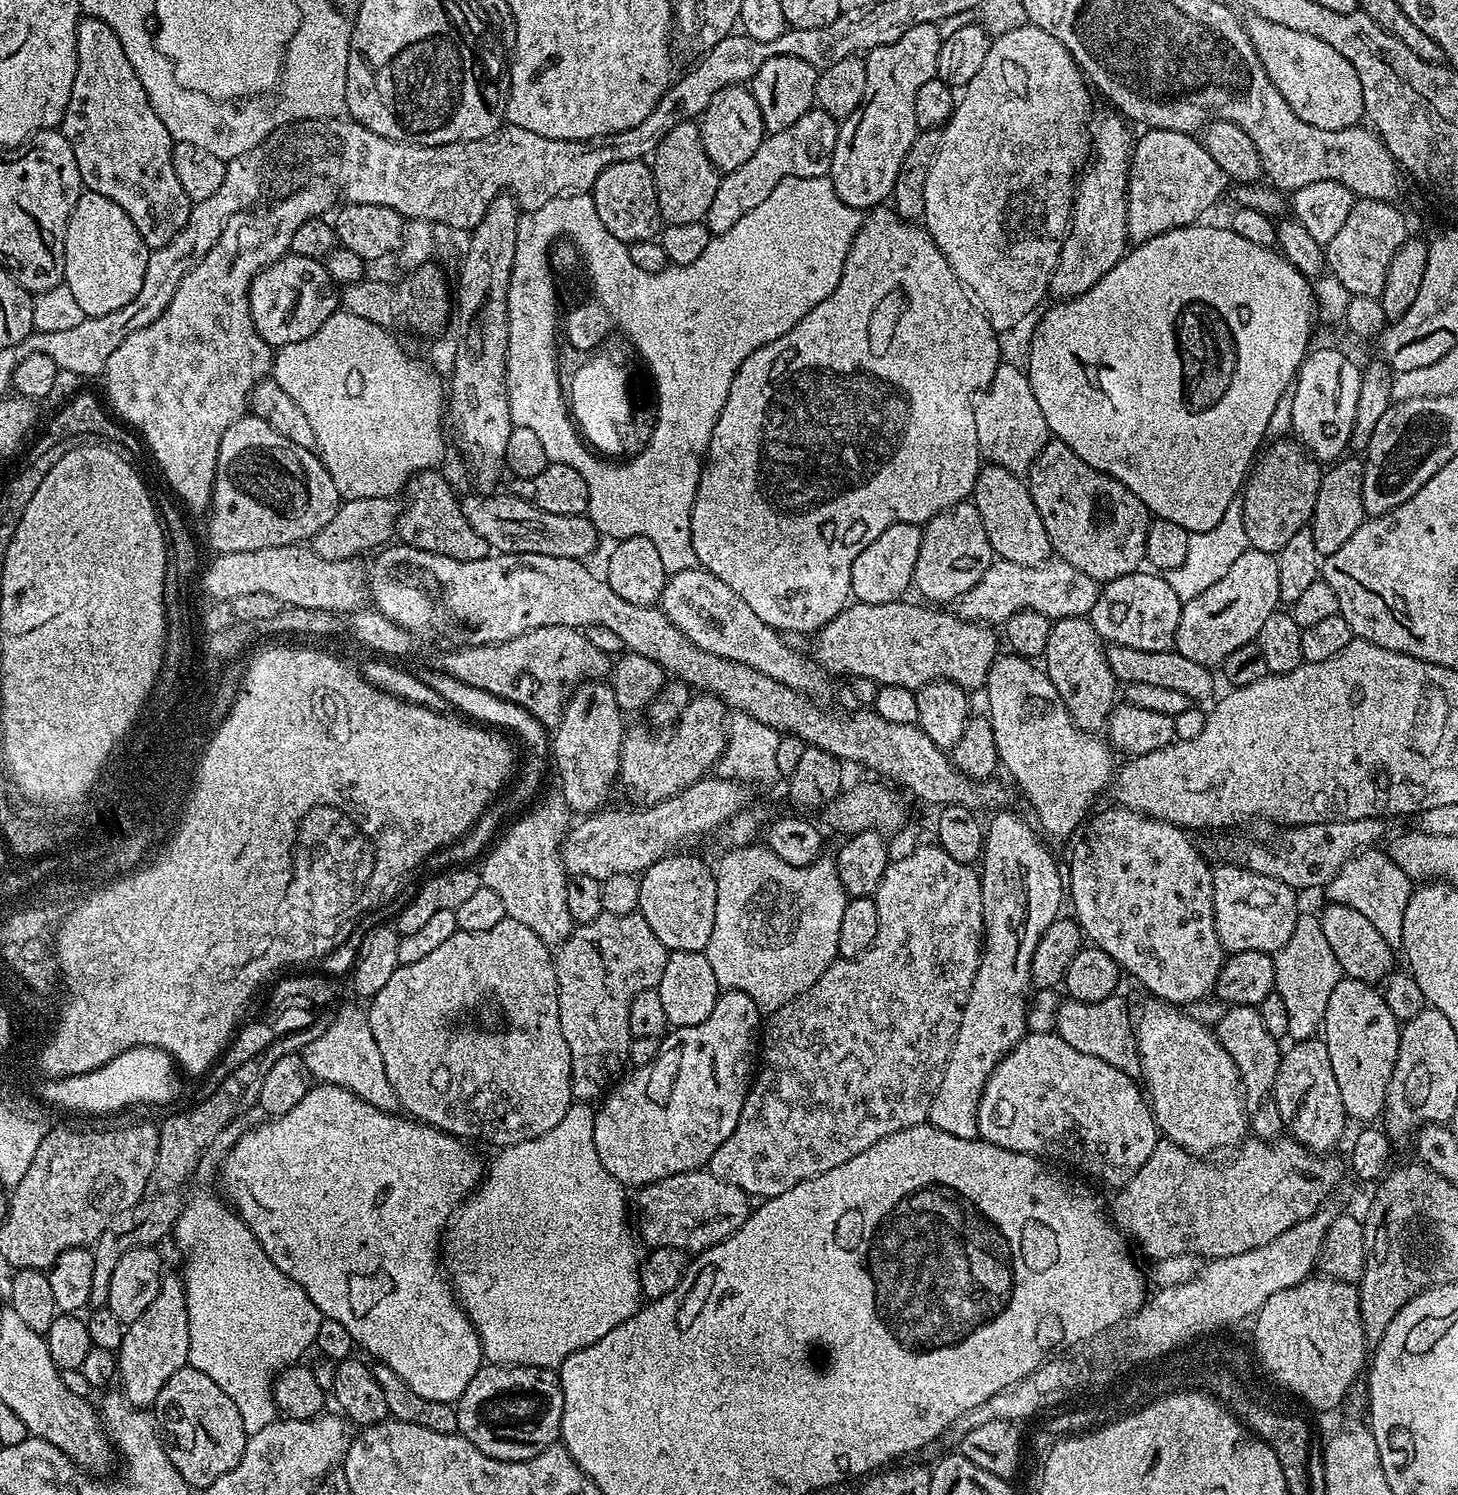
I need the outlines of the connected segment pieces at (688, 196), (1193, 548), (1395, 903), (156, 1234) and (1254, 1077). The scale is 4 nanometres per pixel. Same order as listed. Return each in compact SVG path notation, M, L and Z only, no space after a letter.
M687 120L676 124L674 130L670 130L662 142L658 142L650 163L661 221L665 225L703 221L710 210L710 202L714 202L714 194L718 194L722 173L706 155L699 123Z
M1237 498L1226 506L1226 514L1222 514L1222 519L1218 521L1218 526L1214 526L1205 532L1193 532L1190 535L1190 546L1186 549L1186 558L1182 561L1182 566L1177 566L1175 570L1170 570L1166 578L1170 582L1170 590L1178 594L1180 601L1198 598L1202 590L1214 586L1230 566L1234 566L1235 560L1247 550L1248 539L1246 538L1246 526L1242 522L1243 499Z
M1369 850L1348 860L1342 870L1326 885L1328 900L1333 904L1349 904L1358 914L1374 922L1378 934L1393 946L1402 945L1402 918L1414 891L1414 881L1388 857L1387 851Z
M179 1191L158 1192L140 1200L134 1206L114 1214L110 1218L110 1226L102 1230L102 1234L91 1245L90 1251L94 1258L94 1282L90 1286L89 1305L92 1308L102 1308L108 1303L110 1294L110 1274L114 1274L114 1266L118 1266L118 1258L126 1254L126 1250L137 1246L152 1246L164 1235L171 1233L176 1226L176 1219L184 1209L185 1197Z
M1232 1006L1224 1011L1228 1012L1221 1014L1220 1021L1214 1024L1214 1031L1226 1054L1230 1054L1230 1058L1234 1060L1234 1066L1240 1075L1245 1109L1251 1110L1271 1097L1280 1069L1282 1044L1266 1030L1259 1007Z

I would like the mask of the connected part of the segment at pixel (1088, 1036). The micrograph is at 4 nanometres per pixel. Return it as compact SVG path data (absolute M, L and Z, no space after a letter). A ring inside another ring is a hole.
M1119 995L1107 996L1098 1002L1082 1002L1071 998L1065 999L1056 1015L1055 1035L1066 1042L1066 1046L1074 1046L1074 1050L1082 1050L1082 1054L1090 1054L1094 1058L1102 1058L1102 1062L1110 1062L1127 1076L1140 1076L1140 1055L1136 1045L1134 1016L1119 1000Z

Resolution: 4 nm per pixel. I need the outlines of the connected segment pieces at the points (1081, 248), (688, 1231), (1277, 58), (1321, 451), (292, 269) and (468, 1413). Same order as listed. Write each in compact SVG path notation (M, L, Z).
M1111 115L1097 122L1096 137L1090 140L1094 155L1078 176L1076 199L1072 202L1072 223L1068 226L1068 236L1064 239L1054 274L1048 283L1051 299L1056 302L1073 300L1086 294L1090 286L1114 270L1130 244L1126 226L1126 198L1128 163L1132 160L1134 136L1128 133L1129 125L1119 115Z
M704 1168L671 1175L670 1178L645 1184L639 1189L637 1196L639 1196L638 1204L640 1206L640 1232L649 1243L648 1246L652 1248L680 1248L692 1254L699 1254L714 1245L722 1244L725 1238L732 1236L741 1228L752 1209L747 1192L738 1186L723 1182L722 1179Z
M1249 15L1246 20L1248 37L1262 62L1266 66L1266 74L1270 82L1290 102L1290 110L1298 114L1302 122L1310 122L1310 126L1318 126L1322 130L1342 130L1355 128L1361 123L1364 116L1364 95L1362 82L1358 82L1358 74L1354 74L1354 66L1334 50L1322 38L1314 38L1314 34L1302 34L1302 30L1290 30L1286 26L1278 26L1276 22L1263 20L1261 16Z
M1313 347L1304 357L1294 381L1294 410L1292 411L1291 435L1317 462L1335 462L1345 455L1354 430L1354 413L1358 410L1358 386L1362 368L1344 352L1336 348Z
M286 255L262 269L248 291L250 314L258 334L273 349L310 338L340 308L338 285L330 278L327 267L314 258Z
M485 1363L478 1370L478 1374L470 1378L470 1386L462 1390L460 1399L455 1401L456 1432L465 1436L474 1446L478 1446L482 1454L495 1460L529 1460L559 1441L563 1401L560 1377L553 1369L521 1364Z

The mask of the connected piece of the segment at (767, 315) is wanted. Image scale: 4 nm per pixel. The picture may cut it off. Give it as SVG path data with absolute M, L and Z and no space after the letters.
M791 176L778 182L778 186L770 190L770 198L742 214L730 230L713 235L706 250L702 250L694 262L673 264L660 272L647 272L630 262L628 245L614 238L614 234L602 226L602 218L598 218L598 210L594 210L591 195L559 196L557 200L546 202L546 206L524 212L519 217L514 260L520 264L524 243L530 244L540 256L558 235L568 235L579 241L585 264L592 269L591 281L597 284L602 308L632 333L647 361L655 368L656 376L660 376L664 412L660 415L660 432L656 432L648 456L636 460L632 468L600 468L600 464L584 456L580 444L576 444L576 436L572 436L572 428L568 428L568 420L564 420L561 397L556 393L556 372L552 372L552 324L546 324L542 338L528 338L528 348L508 350L507 385L512 423L517 428L534 430L542 446L546 446L551 463L574 466L574 470L586 478L590 490L586 515L601 537L613 536L616 542L635 536L650 538L662 558L662 566L670 574L697 567L690 538L690 514L710 438L718 414L722 414L722 406L726 406L730 394L730 382L734 382L734 374L738 374L742 362L746 362L754 350L785 336L802 322L802 318L806 318L806 314L810 314L810 310L814 310L814 306L818 306L818 302L826 302L826 298L834 294L844 273L846 254L850 254L850 246L861 223L861 209L846 206L846 202L838 198L828 176Z

